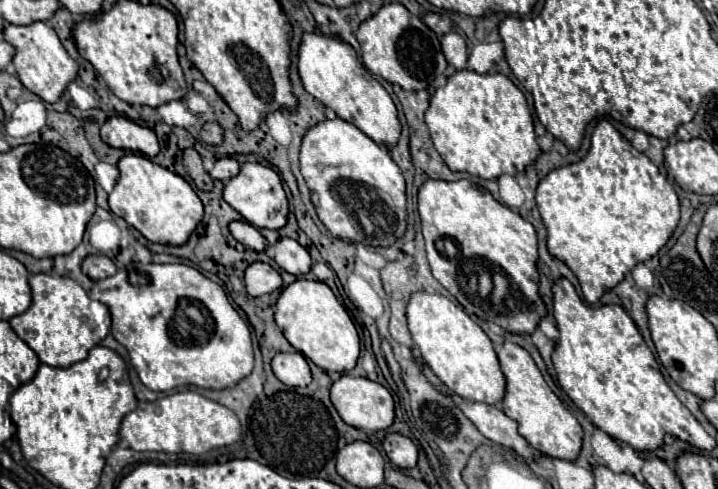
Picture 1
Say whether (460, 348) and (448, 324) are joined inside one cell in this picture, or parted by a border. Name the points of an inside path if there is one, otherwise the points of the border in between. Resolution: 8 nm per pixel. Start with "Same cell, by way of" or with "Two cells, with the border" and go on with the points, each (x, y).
Same cell, by way of (451, 337)

